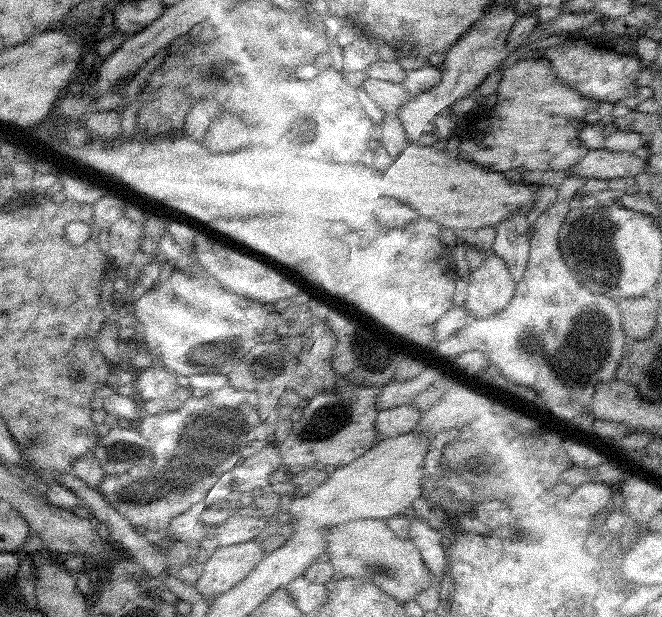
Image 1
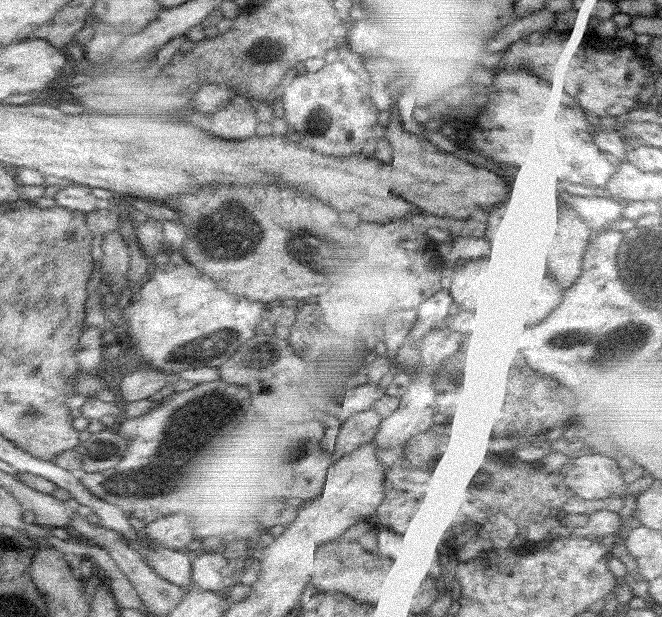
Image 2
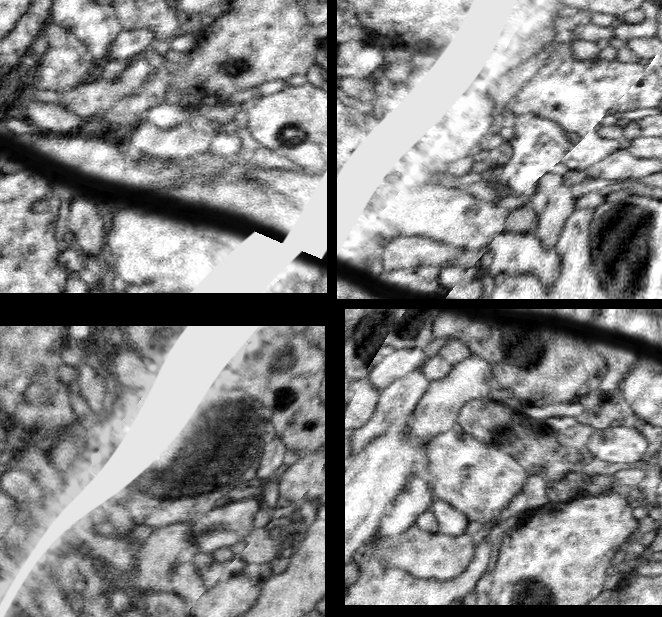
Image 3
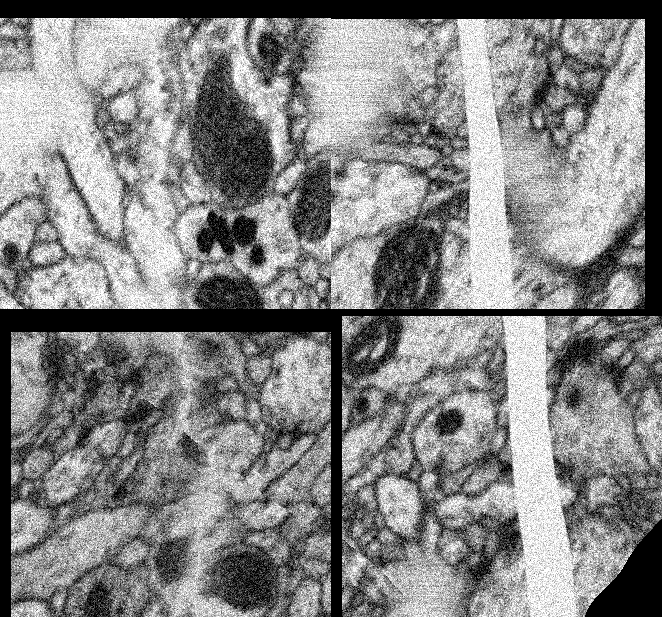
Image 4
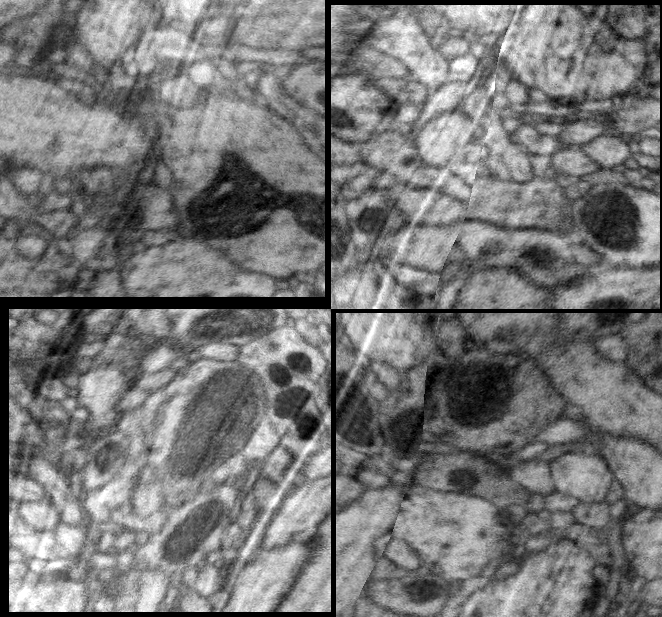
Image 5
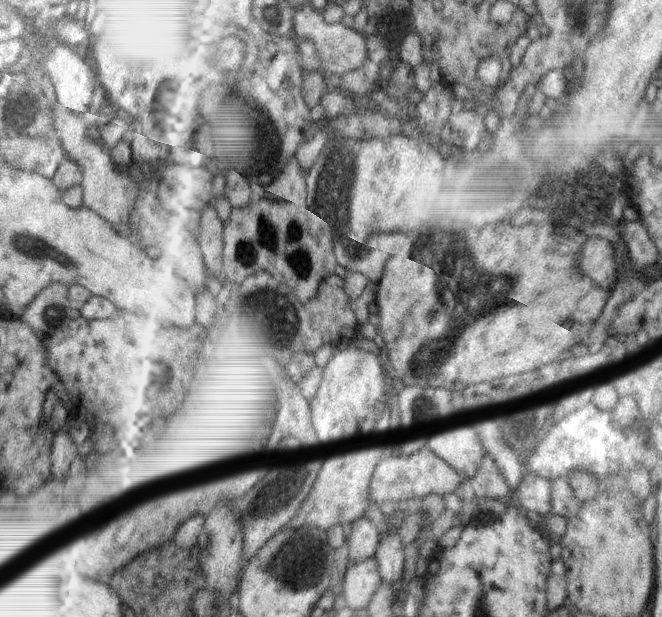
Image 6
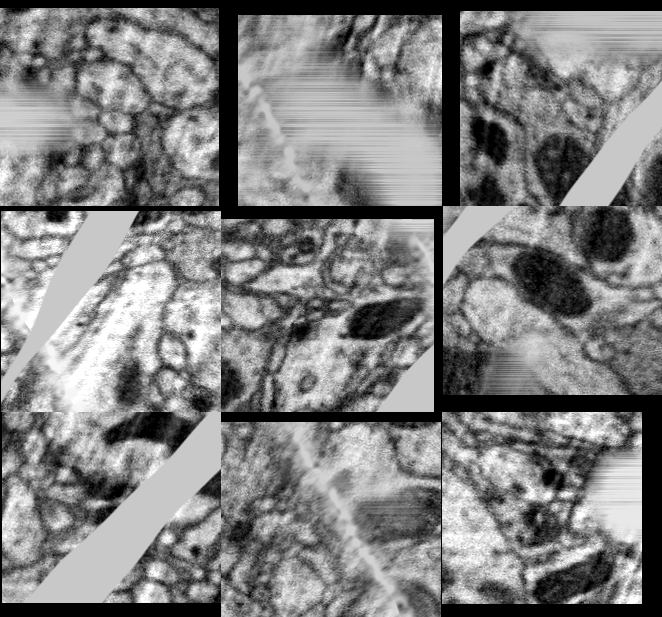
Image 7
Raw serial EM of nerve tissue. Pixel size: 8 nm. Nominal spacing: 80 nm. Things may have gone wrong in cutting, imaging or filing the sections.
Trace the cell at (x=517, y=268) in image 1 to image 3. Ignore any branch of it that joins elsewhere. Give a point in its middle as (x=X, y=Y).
(x=555, y=206)

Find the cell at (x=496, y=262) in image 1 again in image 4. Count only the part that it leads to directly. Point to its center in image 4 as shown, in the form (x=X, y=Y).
(x=232, y=448)

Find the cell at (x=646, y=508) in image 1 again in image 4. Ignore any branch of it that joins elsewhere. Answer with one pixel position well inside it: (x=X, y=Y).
(x=17, y=527)

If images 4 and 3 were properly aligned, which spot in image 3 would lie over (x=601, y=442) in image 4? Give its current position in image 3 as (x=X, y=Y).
(x=274, y=19)

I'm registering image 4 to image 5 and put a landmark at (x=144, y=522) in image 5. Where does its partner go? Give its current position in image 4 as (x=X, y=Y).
(x=198, y=40)

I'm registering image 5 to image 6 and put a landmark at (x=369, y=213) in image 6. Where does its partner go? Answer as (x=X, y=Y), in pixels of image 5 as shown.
(x=215, y=280)

